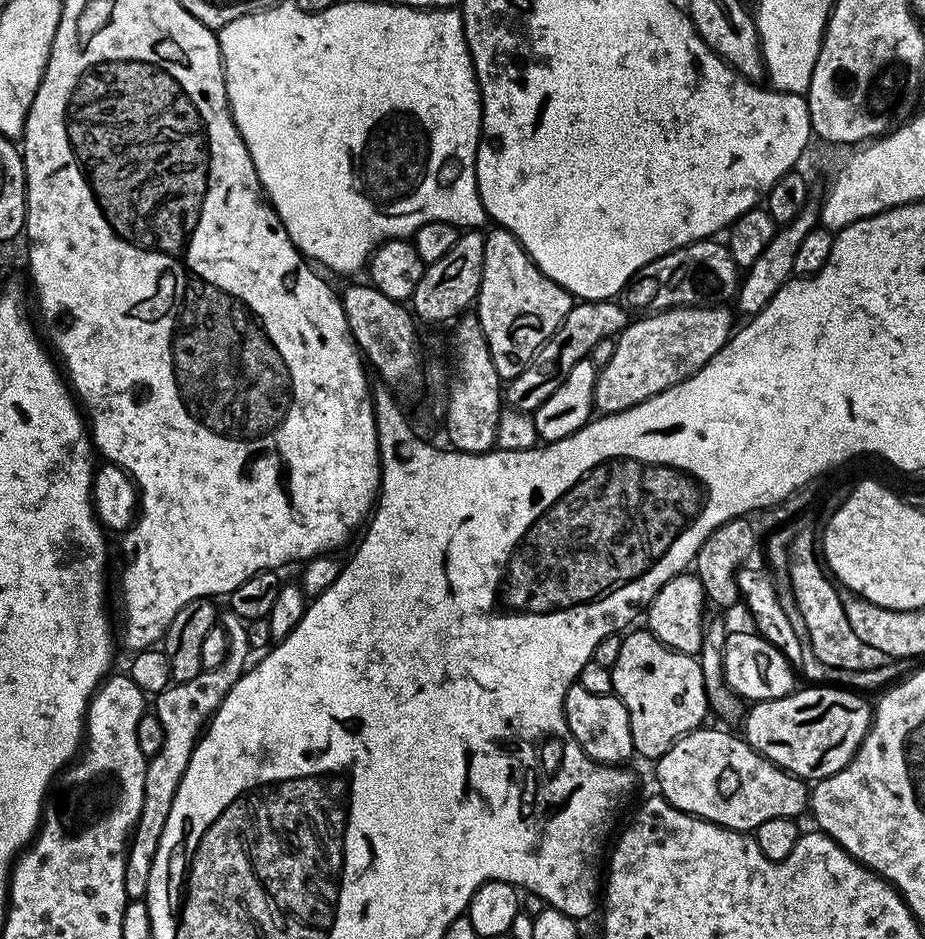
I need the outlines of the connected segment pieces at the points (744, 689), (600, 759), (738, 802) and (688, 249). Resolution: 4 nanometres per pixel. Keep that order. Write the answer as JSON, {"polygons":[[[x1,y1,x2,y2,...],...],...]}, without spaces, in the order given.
{"polygons":[[[729,631,724,638,724,680,728,687,744,702,780,699,798,688,794,665,784,656,781,649,752,632]],[[579,682,569,688,564,696,564,717,578,746,591,760,599,764,623,765,624,760,633,759,632,735,626,706,617,696,590,694]],[[701,726,688,732,678,742,672,744,666,754,655,761,656,780,658,782,659,795,670,802,676,809,699,816,702,820,709,820,715,824,721,824,724,828,733,828,736,832,751,833,762,822,769,818,782,818,791,816,800,818,810,808,810,788,805,781,793,776,786,769,772,764,766,757,760,756,739,735,731,736,720,728,708,728]],[[716,238,696,239,693,244,662,254,654,258,654,262,639,268,624,287,622,303,625,309,636,311,636,314,664,312,667,308,708,306,713,302,731,301,741,283,742,270,734,258,730,258,727,243,720,241,719,244]]]}

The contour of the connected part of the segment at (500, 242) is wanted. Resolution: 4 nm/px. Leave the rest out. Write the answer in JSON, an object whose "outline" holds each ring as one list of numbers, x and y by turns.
{"outline":[[503,226,493,227,493,232,490,231,484,238,484,261,482,262,482,282,480,283,480,292,476,296,476,303,474,305,474,315,480,320,482,330,486,334,486,342,490,346,490,358,494,358,494,370,498,370,501,381,507,382,518,378,518,374,522,374,522,370,526,370,526,366,534,358,534,354,541,348,543,344,558,330,558,326,566,318,566,314,570,314,574,297,571,292,567,292,561,284,554,282,550,277,543,272,540,267,528,256,528,251,518,242,518,238,513,232,509,232]]}

